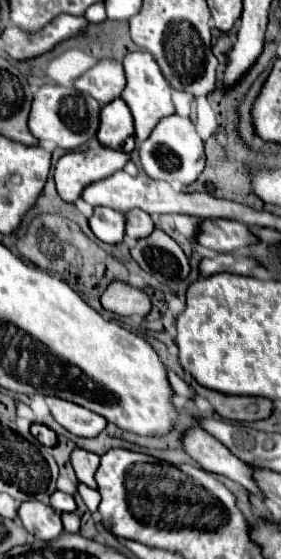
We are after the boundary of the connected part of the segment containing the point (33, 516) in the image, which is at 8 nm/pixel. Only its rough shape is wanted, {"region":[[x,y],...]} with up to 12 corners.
{"region":[[40,501],[20,505],[26,531],[42,541],[62,533],[60,515]]}

